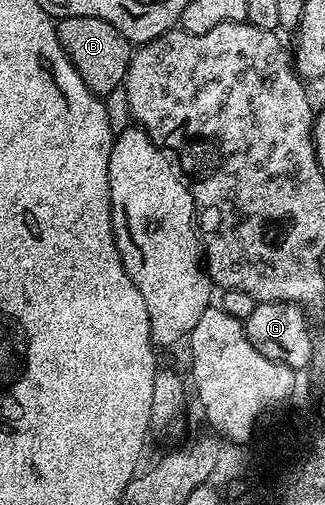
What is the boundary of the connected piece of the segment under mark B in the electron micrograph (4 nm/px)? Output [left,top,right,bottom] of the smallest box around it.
[57,16,131,96]

